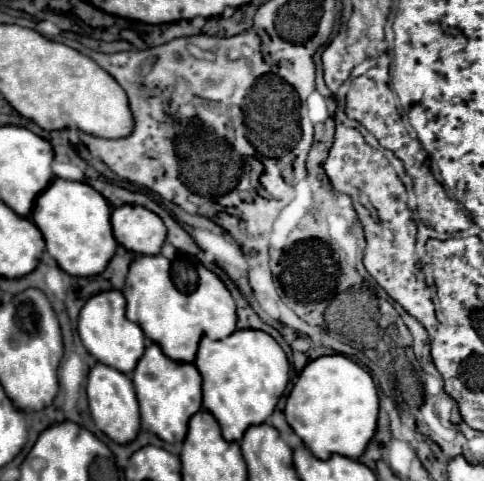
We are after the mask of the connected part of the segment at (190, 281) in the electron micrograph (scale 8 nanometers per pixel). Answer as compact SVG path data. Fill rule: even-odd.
M144 255L130 265L130 273L126 277L126 287L122 289L126 297L126 317L138 323L148 339L152 339L172 361L194 361L198 343L206 335L210 339L226 339L236 331L236 305L230 297L230 291L224 283L208 271L198 259L194 263L182 263L182 269L176 273L176 265L162 255Z

